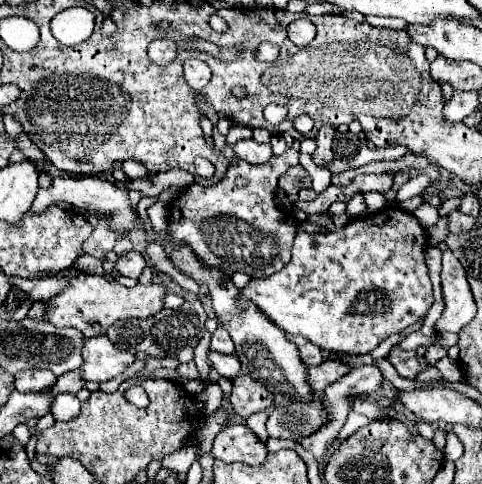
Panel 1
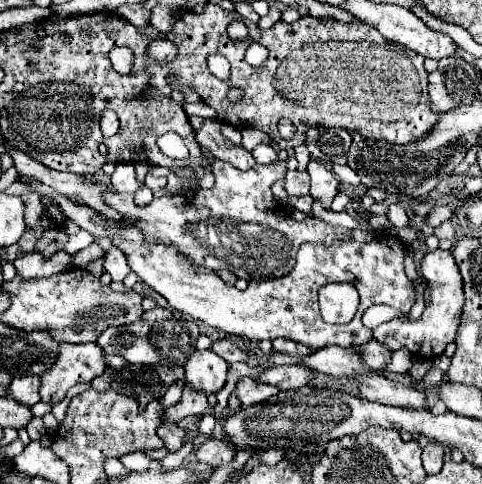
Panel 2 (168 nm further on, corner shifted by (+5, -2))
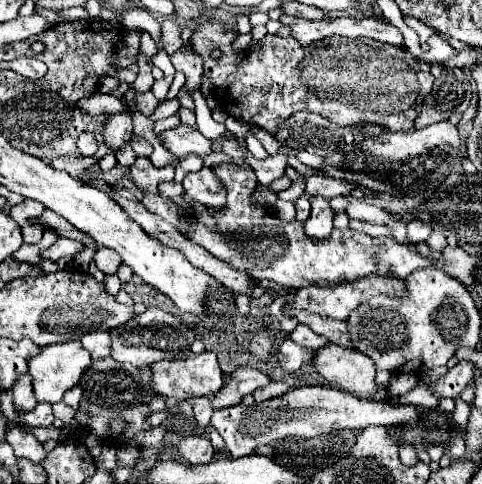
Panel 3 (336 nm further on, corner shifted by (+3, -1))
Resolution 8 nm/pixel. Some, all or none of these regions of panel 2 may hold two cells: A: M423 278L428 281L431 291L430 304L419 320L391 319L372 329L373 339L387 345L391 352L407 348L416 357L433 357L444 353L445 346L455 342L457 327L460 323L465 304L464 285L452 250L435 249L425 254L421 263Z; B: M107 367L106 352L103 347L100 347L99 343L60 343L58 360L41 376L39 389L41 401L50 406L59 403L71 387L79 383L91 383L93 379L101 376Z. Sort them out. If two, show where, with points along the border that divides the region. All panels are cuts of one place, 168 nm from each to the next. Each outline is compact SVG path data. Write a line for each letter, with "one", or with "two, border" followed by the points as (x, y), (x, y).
A: one
B: one

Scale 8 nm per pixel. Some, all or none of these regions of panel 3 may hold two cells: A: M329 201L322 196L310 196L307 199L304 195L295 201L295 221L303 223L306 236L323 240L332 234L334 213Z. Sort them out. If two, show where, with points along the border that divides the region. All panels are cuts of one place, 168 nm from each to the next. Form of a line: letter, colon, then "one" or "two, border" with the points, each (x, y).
A: two, border (308, 198), (310, 213), (304, 223)

